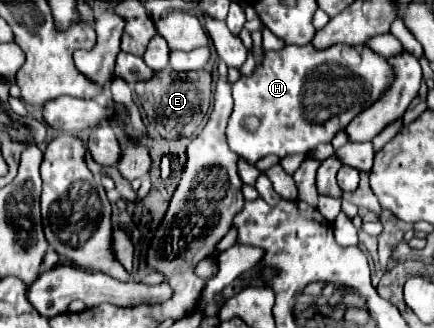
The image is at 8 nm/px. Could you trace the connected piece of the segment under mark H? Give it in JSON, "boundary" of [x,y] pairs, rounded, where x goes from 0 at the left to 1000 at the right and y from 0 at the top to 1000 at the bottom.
{"boundary":[[[712,131],[615,155],[606,198],[583,229],[537,253],[541,326],[523,381],[528,454],[569,497],[588,497],[611,473],[712,473],[735,436],[763,436],[776,399],[873,308],[906,247],[910,223],[896,186],[846,137],[776,137],[730,155]]]}

